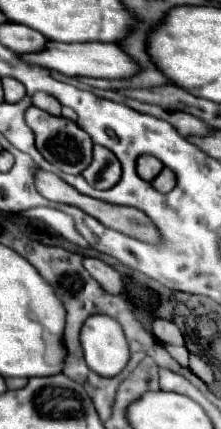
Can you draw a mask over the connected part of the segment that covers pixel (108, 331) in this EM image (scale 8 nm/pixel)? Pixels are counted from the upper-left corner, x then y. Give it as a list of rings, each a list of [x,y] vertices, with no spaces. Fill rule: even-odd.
[[[93,314],[83,322],[79,342],[87,366],[99,376],[111,378],[119,374],[129,360],[129,348],[121,324],[105,314]]]

